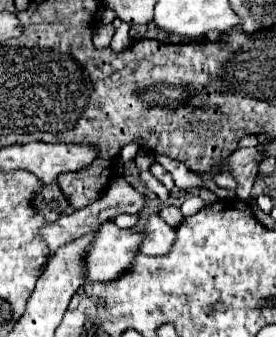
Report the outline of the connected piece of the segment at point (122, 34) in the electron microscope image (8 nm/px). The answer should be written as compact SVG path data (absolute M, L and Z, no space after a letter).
M121 23L117 29L115 29L115 35L111 39L111 49L113 51L123 51L125 47L131 45L131 39L129 39L129 23Z

